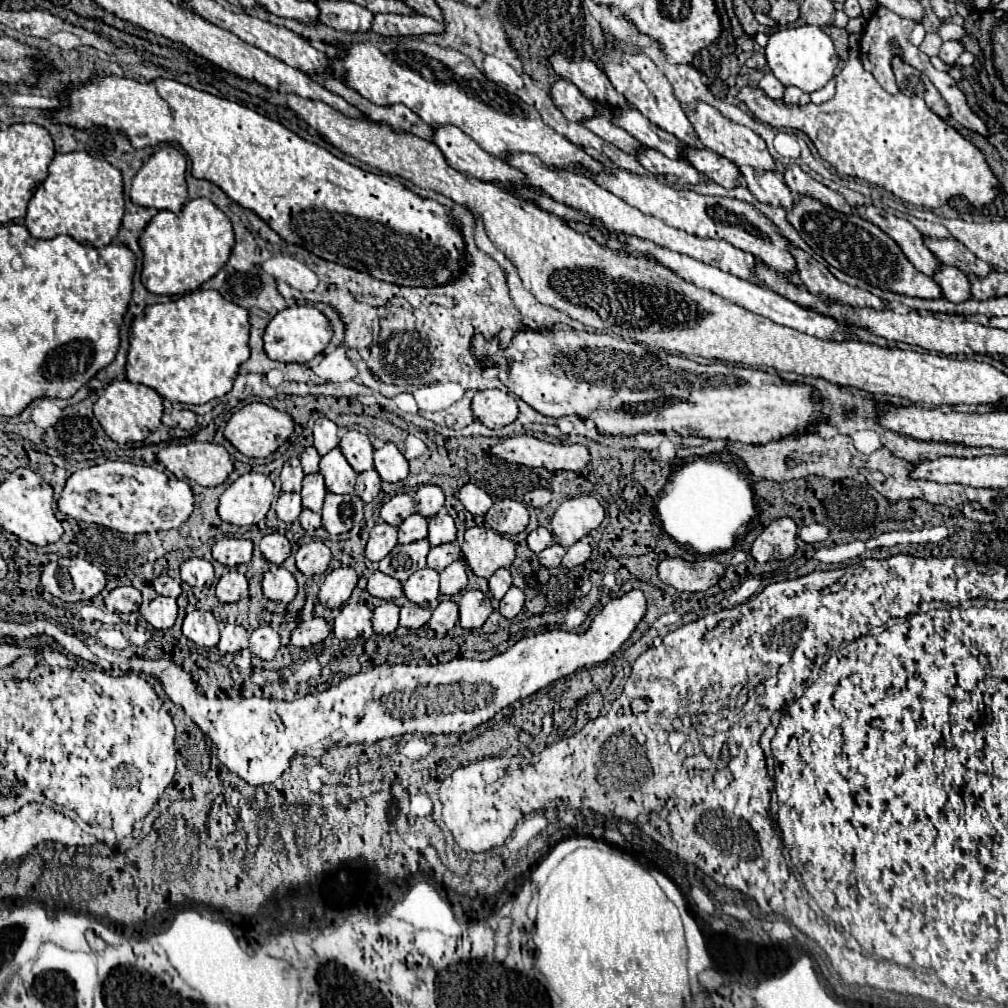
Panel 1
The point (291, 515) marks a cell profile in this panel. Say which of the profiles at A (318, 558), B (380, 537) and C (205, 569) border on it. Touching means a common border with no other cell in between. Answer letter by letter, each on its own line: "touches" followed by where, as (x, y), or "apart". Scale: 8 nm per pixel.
A: apart
B: apart
C: apart

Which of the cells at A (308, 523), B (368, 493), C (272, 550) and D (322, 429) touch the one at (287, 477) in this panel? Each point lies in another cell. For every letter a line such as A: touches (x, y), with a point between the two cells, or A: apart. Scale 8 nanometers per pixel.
A: apart
B: apart
C: apart
D: apart

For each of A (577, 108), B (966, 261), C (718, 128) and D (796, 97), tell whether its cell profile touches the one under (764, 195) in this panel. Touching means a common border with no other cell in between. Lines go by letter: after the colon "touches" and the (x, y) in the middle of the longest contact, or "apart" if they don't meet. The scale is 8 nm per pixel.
A: apart
B: apart
C: touches (755, 169)
D: apart

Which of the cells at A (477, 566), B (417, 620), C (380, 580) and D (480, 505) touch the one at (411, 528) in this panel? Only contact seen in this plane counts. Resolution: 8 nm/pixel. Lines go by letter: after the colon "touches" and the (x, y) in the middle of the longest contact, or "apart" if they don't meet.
A: apart
B: apart
C: apart
D: apart

